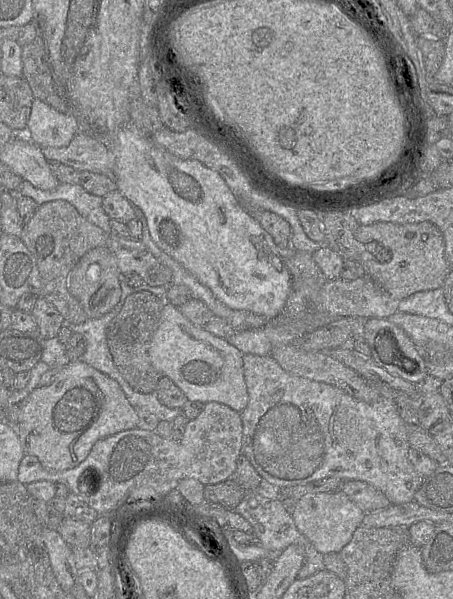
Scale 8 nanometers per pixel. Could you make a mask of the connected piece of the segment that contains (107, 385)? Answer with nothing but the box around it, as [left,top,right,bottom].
[16,360,138,471]

